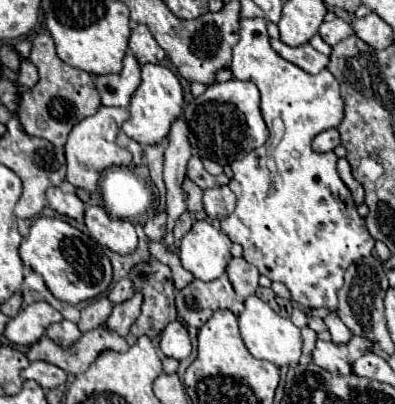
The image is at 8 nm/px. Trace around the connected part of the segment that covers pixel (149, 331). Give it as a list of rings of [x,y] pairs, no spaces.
[[[151,259],[149,263],[141,263],[137,267],[131,269],[129,279],[135,285],[135,291],[143,293],[143,307],[141,307],[141,315],[139,319],[133,323],[133,327],[127,333],[127,343],[133,345],[141,335],[147,337],[155,337],[159,333],[163,333],[163,329],[167,327],[167,323],[177,319],[177,309],[175,309],[175,285],[171,279],[171,271],[167,265],[159,263],[157,259]]]

